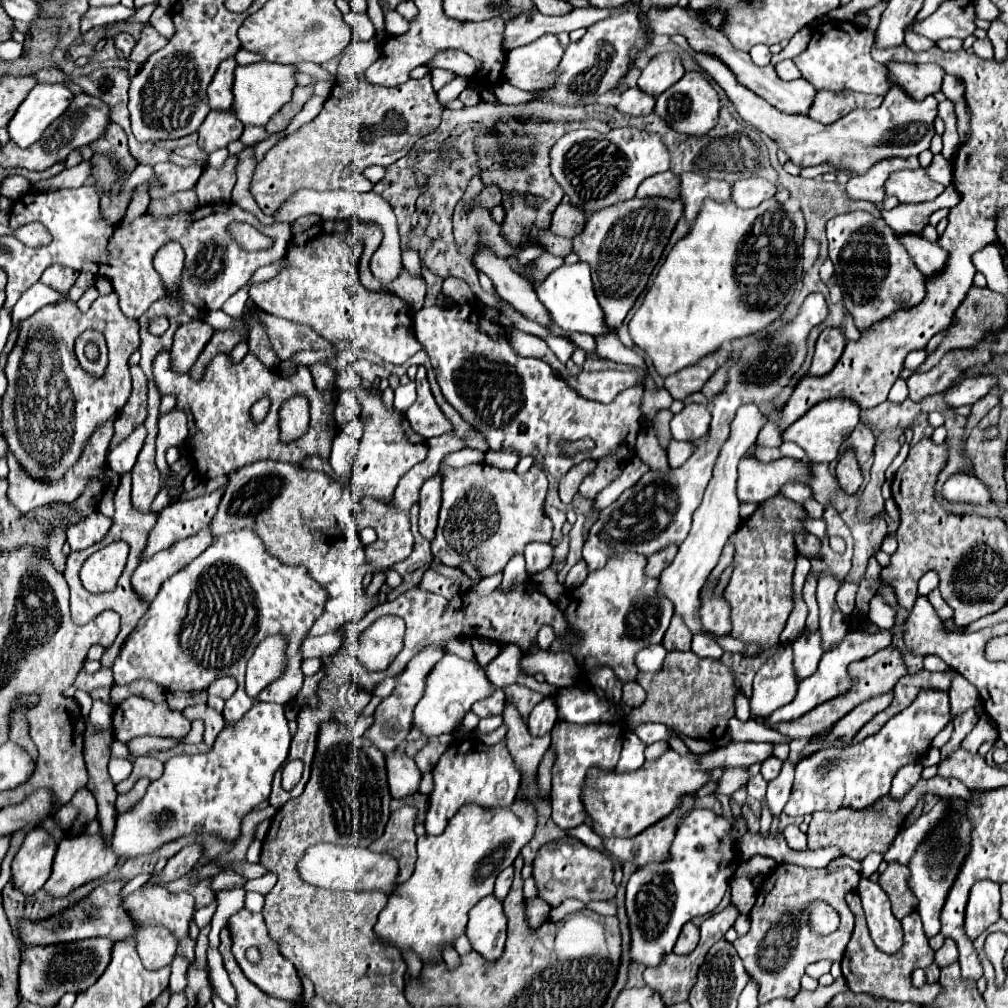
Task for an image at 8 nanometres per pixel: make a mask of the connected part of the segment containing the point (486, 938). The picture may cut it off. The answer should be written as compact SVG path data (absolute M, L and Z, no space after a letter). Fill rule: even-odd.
M490 894L470 910L466 936L470 938L478 954L482 954L488 960L496 960L504 950L506 924L508 918L504 918L502 900Z

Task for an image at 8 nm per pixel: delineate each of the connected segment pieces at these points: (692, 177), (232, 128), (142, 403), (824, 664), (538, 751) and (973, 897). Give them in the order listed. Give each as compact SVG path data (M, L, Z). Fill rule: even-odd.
M686 172L680 176L680 200L684 202L684 218L692 224L700 212L700 206L706 198L712 198L716 202L728 202L730 200L730 184L722 180L704 178L694 172Z
M210 112L198 130L198 146L212 154L218 148L226 148L230 142L240 140L242 122L234 112Z
M130 366L130 374L132 374L132 394L114 422L114 436L110 446L116 446L124 438L128 438L136 426L144 424L146 418L146 376L140 366Z
M852 624L848 636L846 636L834 650L830 650L830 652L826 652L826 654L822 656L822 660L820 660L820 664L818 664L818 670L816 670L810 678L804 678L804 680L798 684L798 694L796 694L796 698L794 698L792 702L788 702L788 706L782 706L780 710L774 710L774 712L764 720L764 724L766 724L768 728L774 728L774 726L780 724L780 722L796 720L796 718L804 716L806 712L810 712L812 708L816 708L818 704L822 704L822 702L826 702L826 700L832 700L832 698L844 694L846 690L850 690L852 680L850 680L850 676L848 676L848 672L846 672L848 664L854 662L854 660L868 658L868 656L876 654L878 650L886 648L886 646L890 644L890 636L892 636L890 630L880 630L878 634L870 636L870 634L866 634L866 632L862 630L860 624Z
M508 700L502 710L502 718L508 728L504 742L514 758L516 768L522 772L522 784L526 784L528 778L534 778L538 772L542 756L551 744L551 733L540 738L530 736L524 718L520 718L520 712Z
M980 880L970 890L964 930L968 938L974 940L996 920L1000 920L1000 884L992 880Z

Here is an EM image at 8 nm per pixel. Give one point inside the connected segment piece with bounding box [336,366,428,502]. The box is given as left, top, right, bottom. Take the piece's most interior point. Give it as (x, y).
(389, 448)

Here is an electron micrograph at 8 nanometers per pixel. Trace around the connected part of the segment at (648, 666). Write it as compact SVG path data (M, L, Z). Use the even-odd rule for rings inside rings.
M662 644L648 646L648 648L644 648L644 650L638 652L636 666L640 668L640 672L660 672L666 654L668 654L668 650Z

